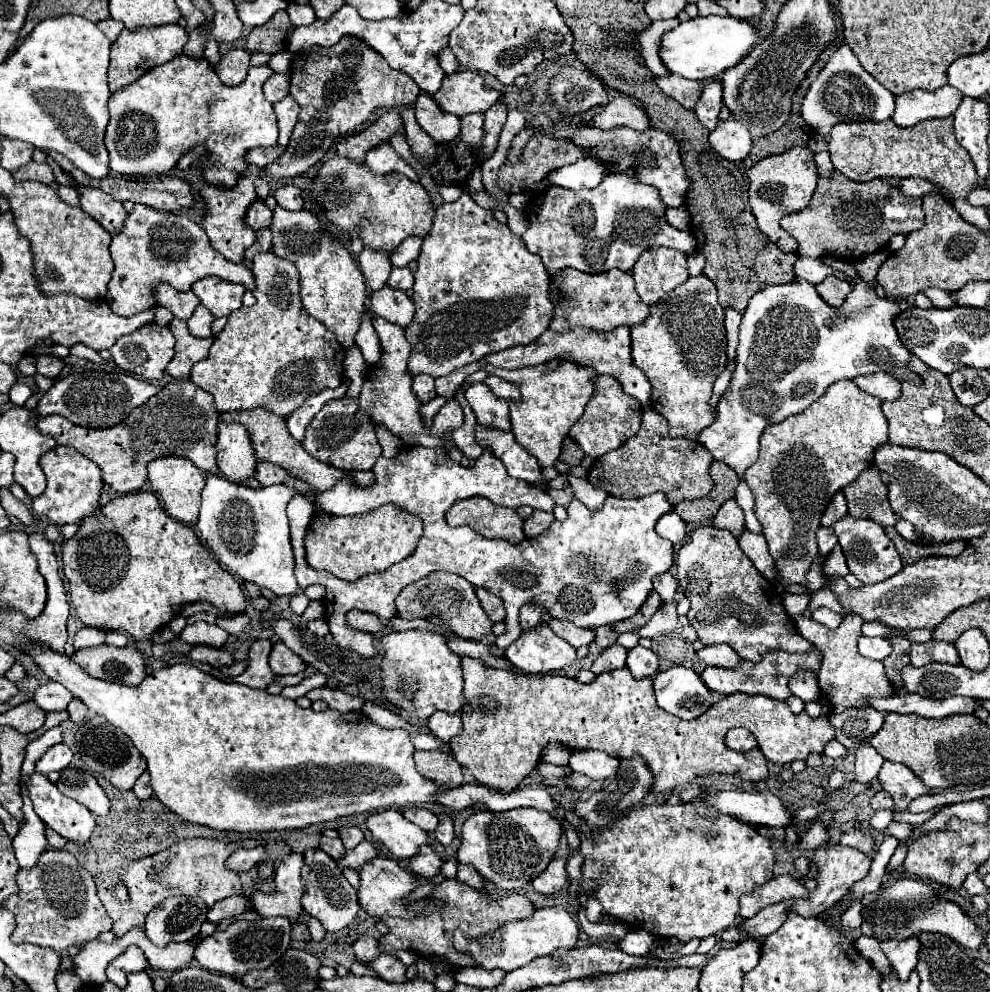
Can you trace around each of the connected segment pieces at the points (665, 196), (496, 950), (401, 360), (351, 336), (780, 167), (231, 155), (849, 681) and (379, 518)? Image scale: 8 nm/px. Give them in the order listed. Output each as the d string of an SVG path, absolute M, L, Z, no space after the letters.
M579 126L569 140L579 150L583 150L585 156L591 156L591 158L603 162L607 172L631 170L637 182L657 188L659 198L665 204L665 208L683 206L691 182L687 182L687 174L683 170L681 156L679 156L679 144L675 142L675 138L671 134L657 130L657 128L647 128L645 132L637 132L637 130L625 128L625 126L617 126L611 130L601 130L597 126Z
M555 906L555 908L535 910L535 914L525 920L507 922L507 924L503 924L501 930L497 930L493 934L485 934L477 940L467 940L461 932L455 932L453 944L455 944L457 952L469 954L475 960L475 964L485 970L501 968L505 972L511 972L519 966L529 964L537 956L551 954L557 948L573 948L577 944L577 936L579 936L579 928L577 928L575 920L569 916L567 910L563 910L561 906Z
M375 318L373 326L375 326L377 336L381 340L383 354L381 354L381 360L377 364L367 368L363 390L359 394L359 408L377 426L385 426L403 444L415 444L415 446L425 446L425 448L442 447L443 441L431 434L430 430L425 430L423 418L419 414L421 400L417 398L417 394L413 394L411 374L407 372L407 360L409 360L411 346L409 346L409 342L405 338L403 328L399 328L399 326L391 324L391 322L383 322L383 318Z
M277 206L273 210L273 222L269 228L273 232L273 252L289 258L301 274L303 308L329 332L333 332L345 350L353 348L361 316L365 314L367 286L349 250L323 232L319 218L309 210L289 212Z
M787 148L781 154L773 154L769 158L759 160L757 164L753 164L747 170L749 176L749 204L751 210L757 218L757 226L759 230L771 240L775 242L783 252L797 252L797 242L795 238L791 238L781 226L779 220L785 214L803 210L811 196L813 190L817 186L817 164L815 164L815 154L809 148Z
M185 54L175 56L173 60L151 68L147 74L137 78L133 84L115 92L109 98L111 120L105 132L105 146L109 150L109 168L121 176L149 176L149 174L167 174L181 156L185 156L193 146L205 144L207 158L195 162L203 168L203 178L215 186L233 188L239 176L245 172L247 162L243 154L257 146L275 146L277 144L277 120L273 114L271 102L263 96L263 82L273 74L265 66L251 68L245 82L239 86L223 86L215 70L211 70L205 58L189 58Z
M857 614L845 616L845 620L841 622L837 630L829 630L811 618L803 618L803 616L795 618L795 626L799 634L823 650L823 662L819 670L819 688L821 688L821 694L833 704L833 712L843 712L851 706L867 704L865 700L869 696L885 698L893 694L893 686L885 676L883 664L877 660L863 658L857 652L857 638L861 636L861 624L863 624L863 618Z
M385 504L367 514L347 518L323 514L323 522L311 520L309 524L305 536L307 562L315 570L327 570L341 580L353 582L361 576L383 572L389 566L405 560L415 550L421 534L423 522L395 504Z

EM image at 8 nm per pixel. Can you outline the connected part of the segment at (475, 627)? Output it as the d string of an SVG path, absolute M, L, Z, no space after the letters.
M433 572L409 586L403 588L403 592L397 596L397 616L405 620L413 618L429 618L439 616L443 622L449 624L449 628L467 640L483 640L491 634L493 622L487 618L485 610L481 608L475 588L471 582L467 582L461 576L449 574L449 572Z

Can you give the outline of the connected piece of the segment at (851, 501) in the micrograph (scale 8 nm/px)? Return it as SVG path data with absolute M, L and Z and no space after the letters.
M877 466L863 470L855 482L843 488L843 494L851 516L875 520L881 526L897 524L897 516L887 500L887 486L881 482Z

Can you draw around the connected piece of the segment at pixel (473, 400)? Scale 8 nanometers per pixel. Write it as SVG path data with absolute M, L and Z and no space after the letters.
M471 384L465 390L465 398L471 404L479 424L495 426L501 430L511 430L509 404L497 398L485 384Z

